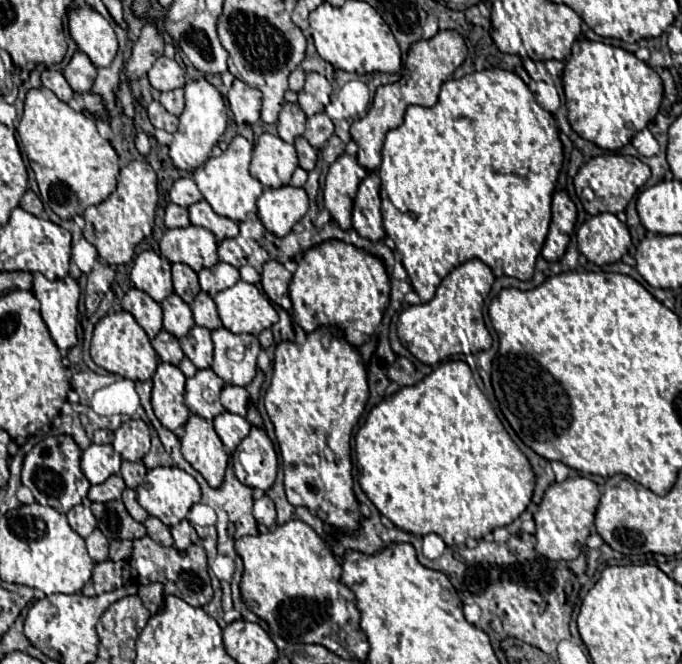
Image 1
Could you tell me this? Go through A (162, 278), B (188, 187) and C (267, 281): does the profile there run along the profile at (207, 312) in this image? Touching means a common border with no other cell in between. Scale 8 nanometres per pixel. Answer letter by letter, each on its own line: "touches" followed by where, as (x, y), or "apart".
A: apart
B: apart
C: apart

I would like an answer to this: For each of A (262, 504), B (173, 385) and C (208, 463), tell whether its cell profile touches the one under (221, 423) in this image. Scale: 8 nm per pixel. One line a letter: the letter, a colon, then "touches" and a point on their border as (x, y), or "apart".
A: apart
B: apart
C: touches (219, 438)

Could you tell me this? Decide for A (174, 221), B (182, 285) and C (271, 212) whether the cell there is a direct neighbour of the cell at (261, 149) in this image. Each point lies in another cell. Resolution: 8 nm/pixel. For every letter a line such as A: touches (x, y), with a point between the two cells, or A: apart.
A: apart
B: apart
C: touches (276, 188)

